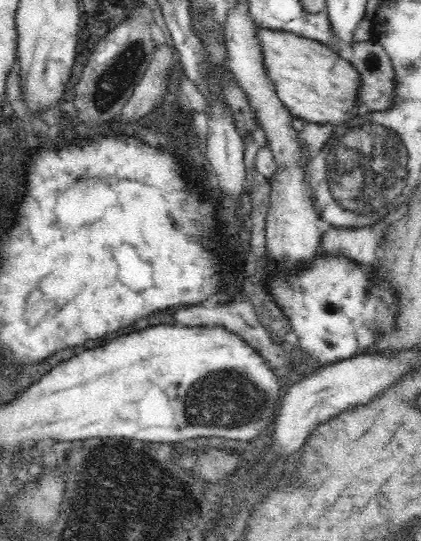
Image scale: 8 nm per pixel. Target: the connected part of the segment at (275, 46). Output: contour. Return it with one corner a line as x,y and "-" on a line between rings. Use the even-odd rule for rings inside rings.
257,28
256,33
258,33
256,38
261,44
261,52
263,52
266,74
271,80
278,98
295,118
301,118
305,122
329,123
337,127
343,126
347,120
357,117
359,113
365,111
362,103
358,101
360,86
358,71
355,71
350,60
343,59
331,46
324,45
320,40
309,39
288,31

